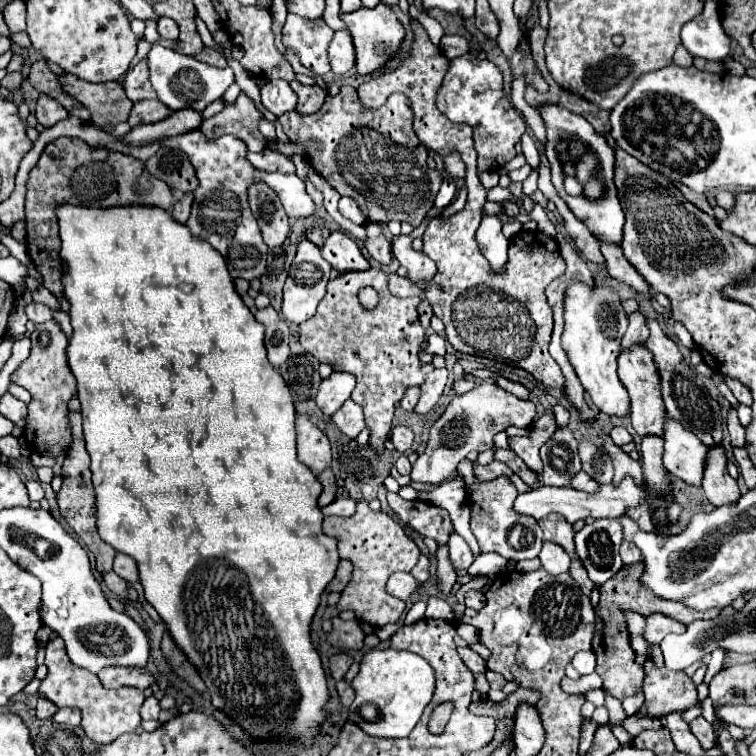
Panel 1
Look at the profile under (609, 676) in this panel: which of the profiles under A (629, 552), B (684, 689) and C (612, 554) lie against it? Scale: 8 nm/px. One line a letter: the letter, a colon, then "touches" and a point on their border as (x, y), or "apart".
A: touches (633, 564)
B: touches (644, 675)
C: touches (612, 577)

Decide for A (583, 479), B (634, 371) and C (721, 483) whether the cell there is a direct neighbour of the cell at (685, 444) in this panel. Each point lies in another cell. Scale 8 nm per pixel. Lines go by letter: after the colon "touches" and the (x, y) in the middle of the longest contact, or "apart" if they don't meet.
A: apart
B: touches (663, 425)
C: touches (704, 466)

